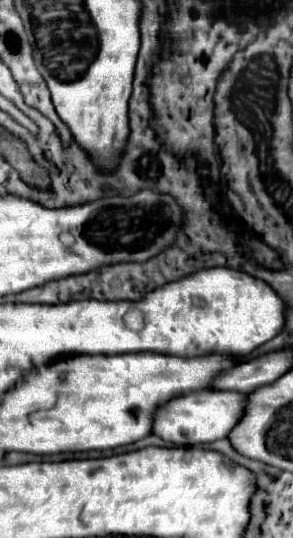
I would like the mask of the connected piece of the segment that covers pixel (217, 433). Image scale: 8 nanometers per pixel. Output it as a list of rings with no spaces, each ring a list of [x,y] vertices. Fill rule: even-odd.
[[[197,390],[197,392],[175,396],[163,406],[159,406],[157,412],[153,414],[151,434],[177,446],[197,446],[197,444],[207,444],[227,438],[229,430],[233,430],[237,422],[241,402],[245,402],[245,394],[219,392],[219,390]]]

